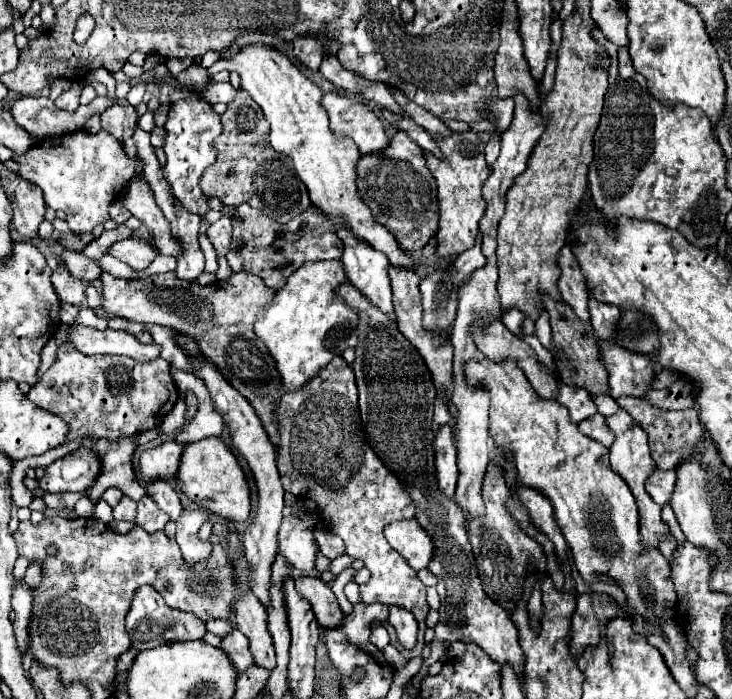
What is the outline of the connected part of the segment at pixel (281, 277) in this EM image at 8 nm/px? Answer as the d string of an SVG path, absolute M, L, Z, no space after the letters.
M242 204L232 218L232 228L234 240L228 252L228 264L234 272L244 270L260 276L272 290L280 290L288 276L310 260L340 260L342 256L342 240L334 232L322 228L322 212L314 206L288 224L278 224L268 214L262 214L262 210Z

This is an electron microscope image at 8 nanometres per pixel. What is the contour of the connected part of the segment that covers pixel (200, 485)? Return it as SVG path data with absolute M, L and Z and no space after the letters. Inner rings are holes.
M204 438L200 442L186 444L176 474L176 486L198 508L206 508L232 522L244 522L250 514L250 490L246 476L236 456L220 438Z

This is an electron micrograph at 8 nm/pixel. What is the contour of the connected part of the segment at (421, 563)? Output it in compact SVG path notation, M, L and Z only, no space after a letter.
M416 520L392 522L384 528L384 536L388 544L396 552L400 552L414 570L422 570L428 566L434 554L434 546L430 536L426 536Z

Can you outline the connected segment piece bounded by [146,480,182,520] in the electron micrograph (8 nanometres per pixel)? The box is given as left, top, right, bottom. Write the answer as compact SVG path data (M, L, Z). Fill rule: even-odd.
M154 480L148 488L146 488L146 494L158 504L158 508L162 512L166 512L172 520L176 520L180 514L182 514L182 504L180 504L180 498L176 494L176 490L164 482L164 480Z

